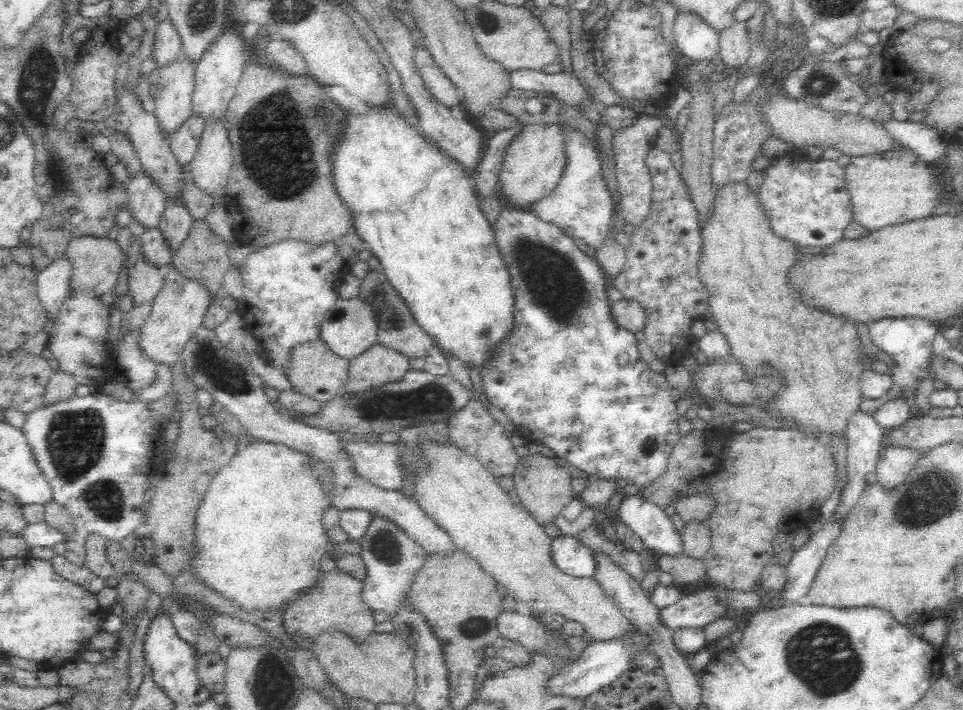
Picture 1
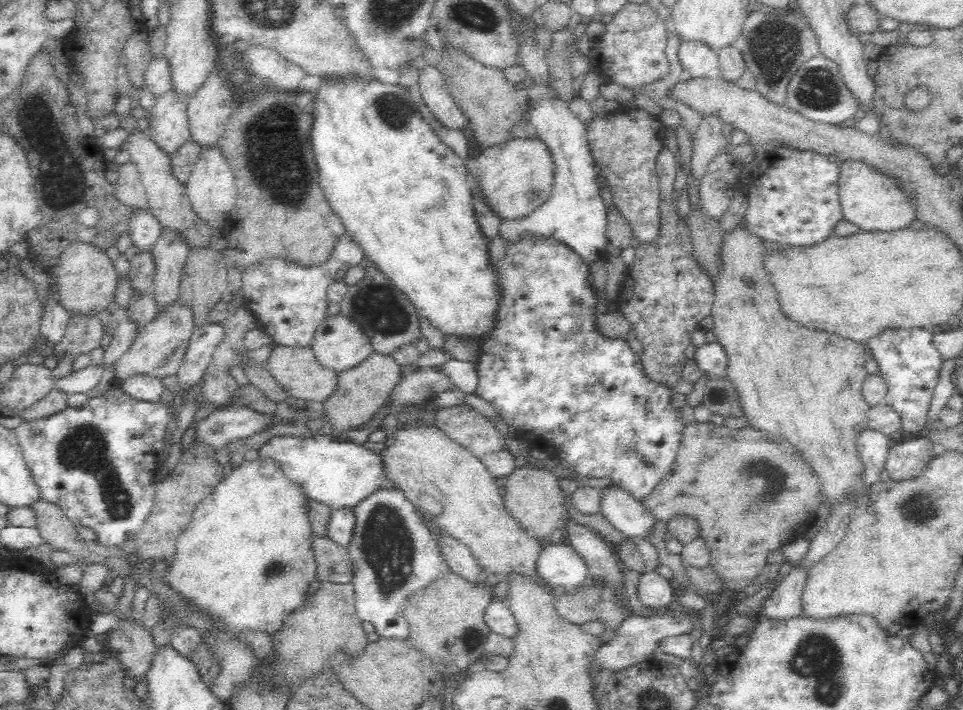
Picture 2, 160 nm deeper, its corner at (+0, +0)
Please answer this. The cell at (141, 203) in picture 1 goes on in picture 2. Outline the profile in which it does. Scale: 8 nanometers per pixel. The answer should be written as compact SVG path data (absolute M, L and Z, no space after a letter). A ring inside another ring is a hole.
M132 208L132 216L129 221L129 233L132 245L135 244L138 251L152 248L158 240L162 223L149 208L138 210Z

